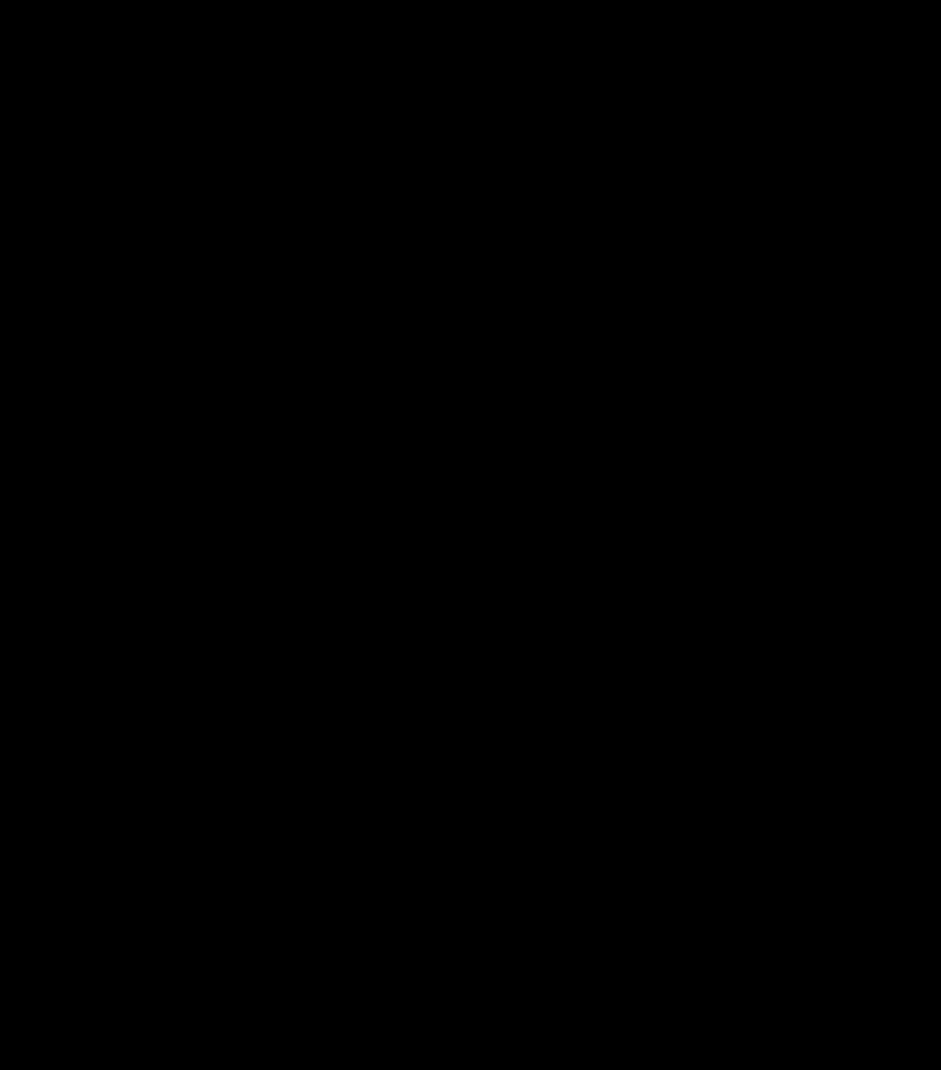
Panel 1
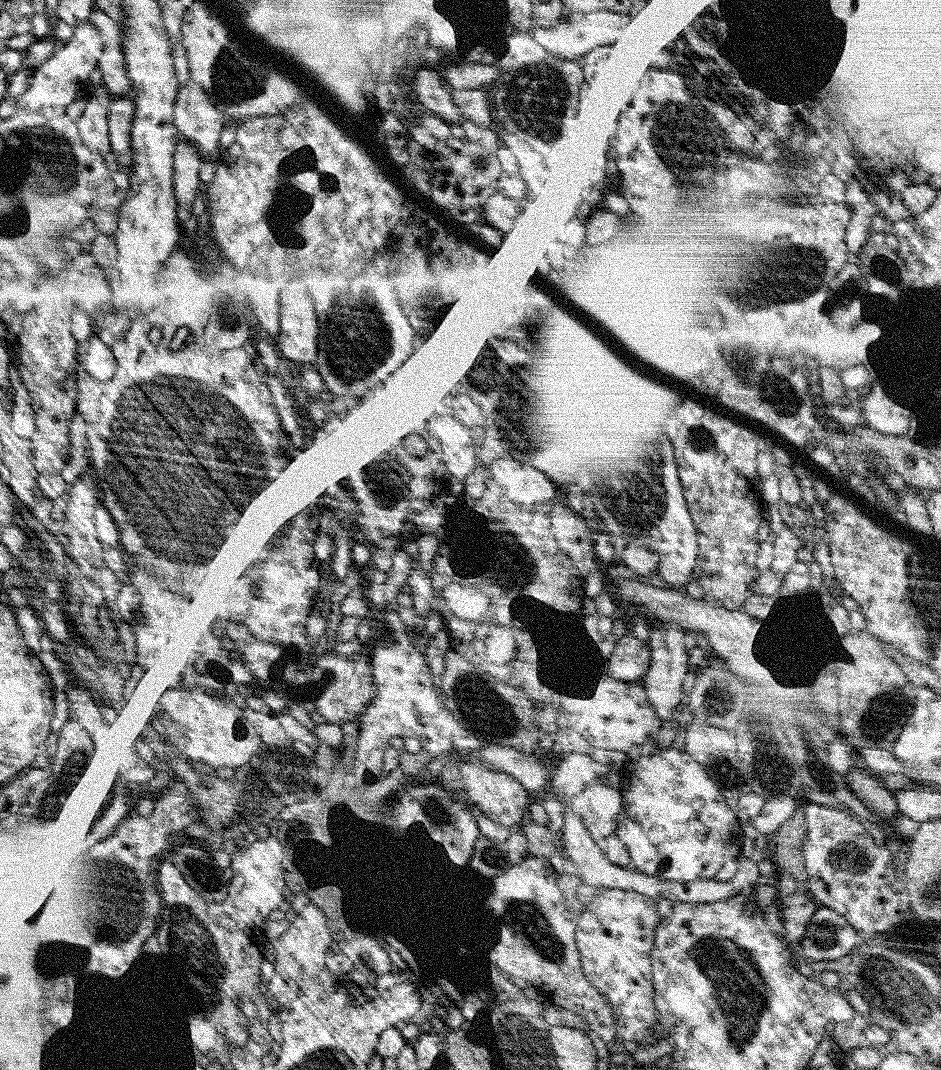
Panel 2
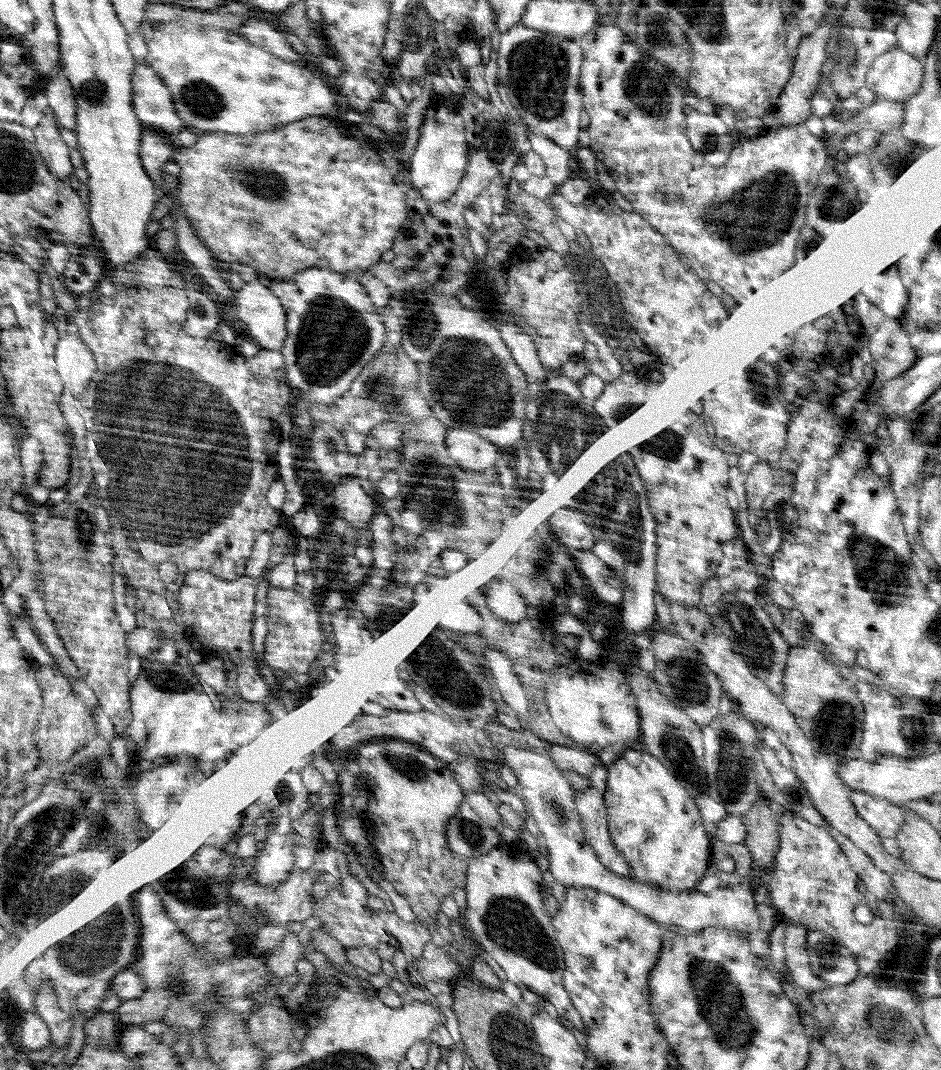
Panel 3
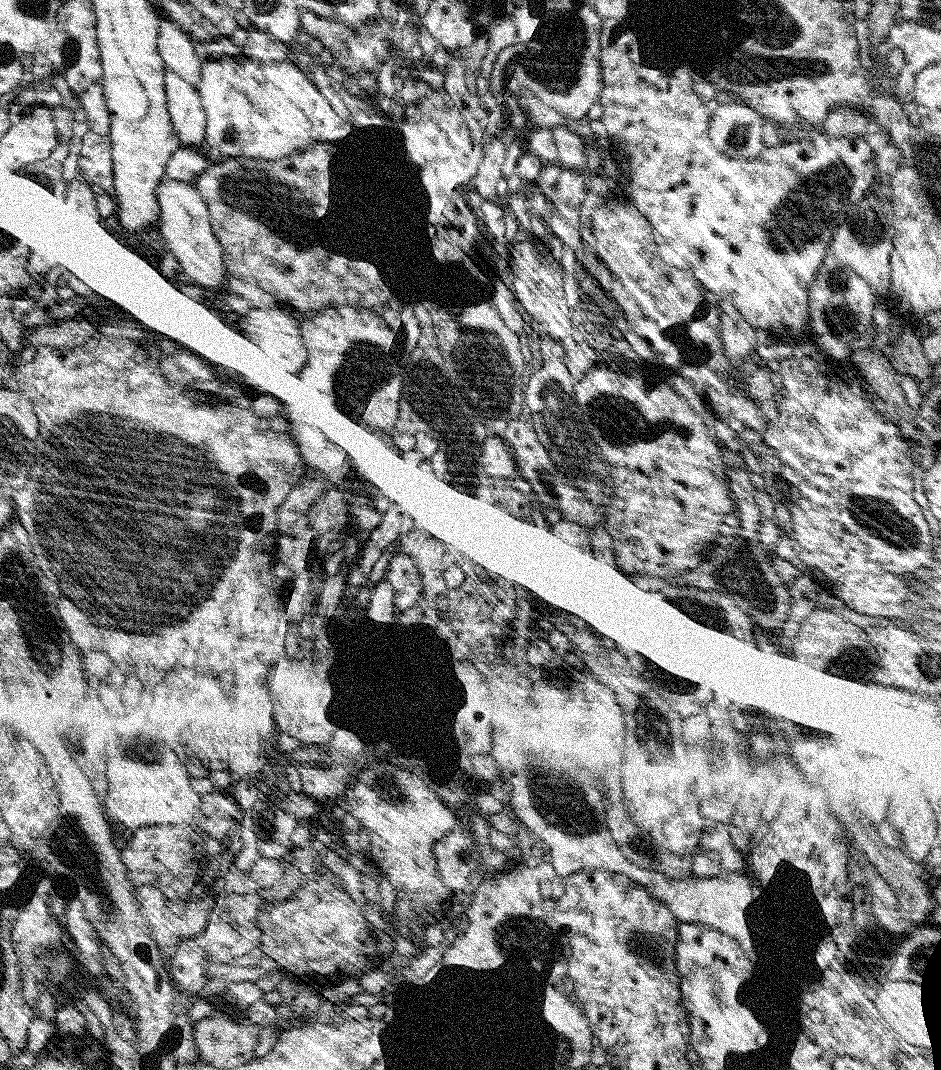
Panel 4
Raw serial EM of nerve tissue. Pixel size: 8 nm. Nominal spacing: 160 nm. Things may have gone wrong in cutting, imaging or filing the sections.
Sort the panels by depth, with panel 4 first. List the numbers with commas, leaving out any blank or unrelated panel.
4, 3, 2

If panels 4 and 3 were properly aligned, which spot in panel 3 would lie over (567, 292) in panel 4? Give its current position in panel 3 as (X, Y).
(574, 306)

